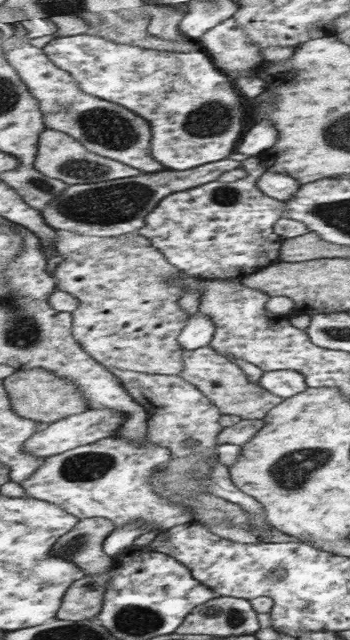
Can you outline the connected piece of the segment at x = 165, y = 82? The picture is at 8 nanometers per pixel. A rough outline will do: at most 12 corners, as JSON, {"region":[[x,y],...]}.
{"region":[[88,34],[43,50],[152,126],[188,171],[227,159],[250,108],[203,50]]}

